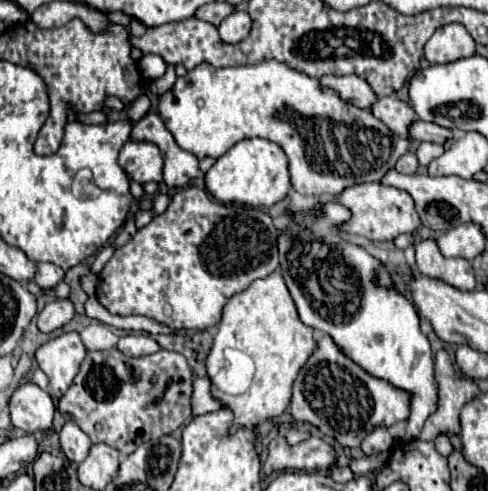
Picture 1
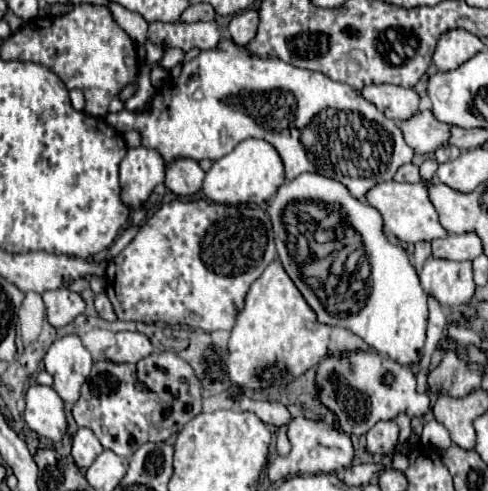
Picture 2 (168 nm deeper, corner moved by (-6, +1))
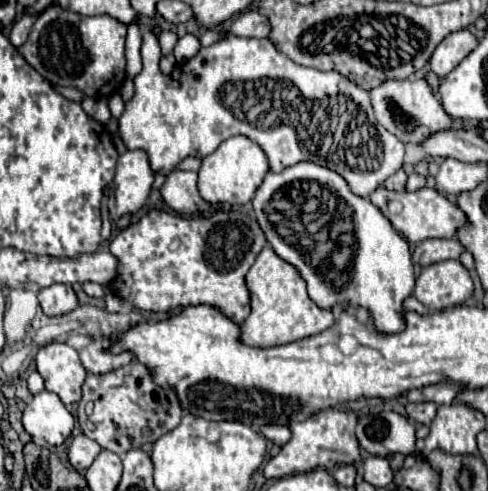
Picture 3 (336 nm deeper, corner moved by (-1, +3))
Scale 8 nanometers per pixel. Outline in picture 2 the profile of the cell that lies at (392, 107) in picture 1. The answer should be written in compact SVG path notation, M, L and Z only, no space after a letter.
M417 111L405 121L399 121L405 141L415 149L415 153L429 155L437 147L447 145L449 125L437 121L431 111Z

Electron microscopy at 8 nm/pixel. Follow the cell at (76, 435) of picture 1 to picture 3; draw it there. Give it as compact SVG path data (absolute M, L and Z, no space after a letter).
M78 435L78 437L74 437L74 441L68 449L68 459L70 459L72 467L80 475L84 475L86 469L92 465L92 461L98 457L100 451L102 451L102 447L96 441L88 439L86 435Z

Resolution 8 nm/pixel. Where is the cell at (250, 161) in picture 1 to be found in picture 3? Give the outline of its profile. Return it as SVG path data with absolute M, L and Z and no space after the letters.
M244 135L230 137L218 145L218 149L204 157L198 169L198 191L208 203L228 203L228 205L244 205L252 199L258 183L262 183L268 173L268 159L258 143L250 141Z

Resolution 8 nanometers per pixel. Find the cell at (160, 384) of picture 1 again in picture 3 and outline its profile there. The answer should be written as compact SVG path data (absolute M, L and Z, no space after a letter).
M136 359L106 375L88 375L84 395L78 403L78 423L84 435L96 441L102 449L118 455L124 455L132 447L142 447L148 451L154 439L178 427L180 419L182 409L178 407L174 391L158 387L150 379L150 371L146 371L146 367L142 367Z

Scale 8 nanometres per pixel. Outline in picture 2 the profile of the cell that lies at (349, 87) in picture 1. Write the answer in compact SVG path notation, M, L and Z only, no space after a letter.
M367 85L361 89L365 101L373 103L385 117L393 121L401 121L417 113L419 97L413 89L397 87L397 85Z

